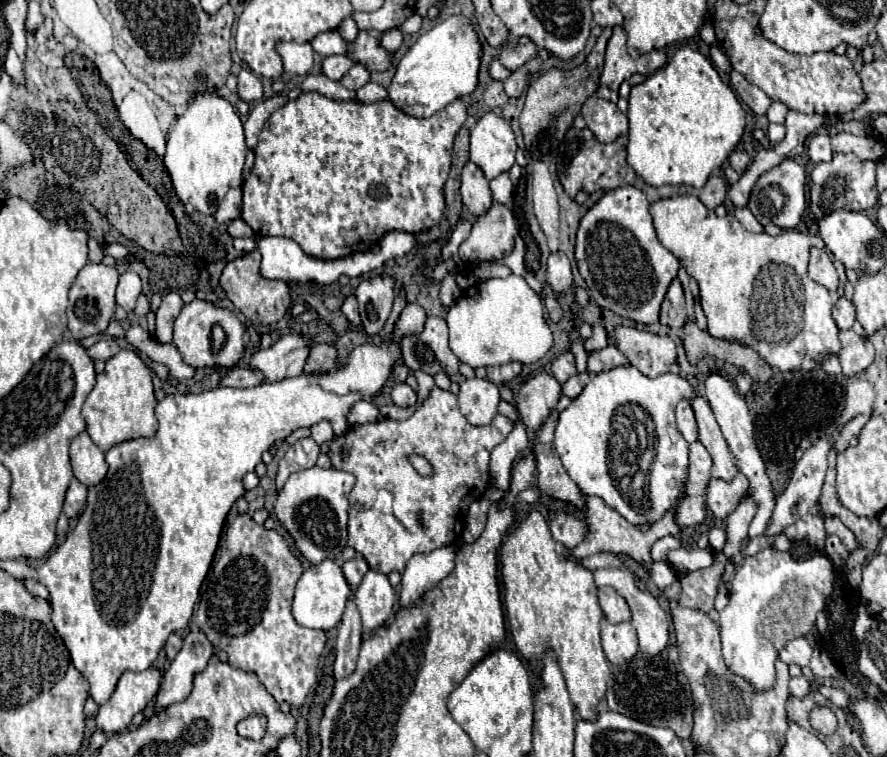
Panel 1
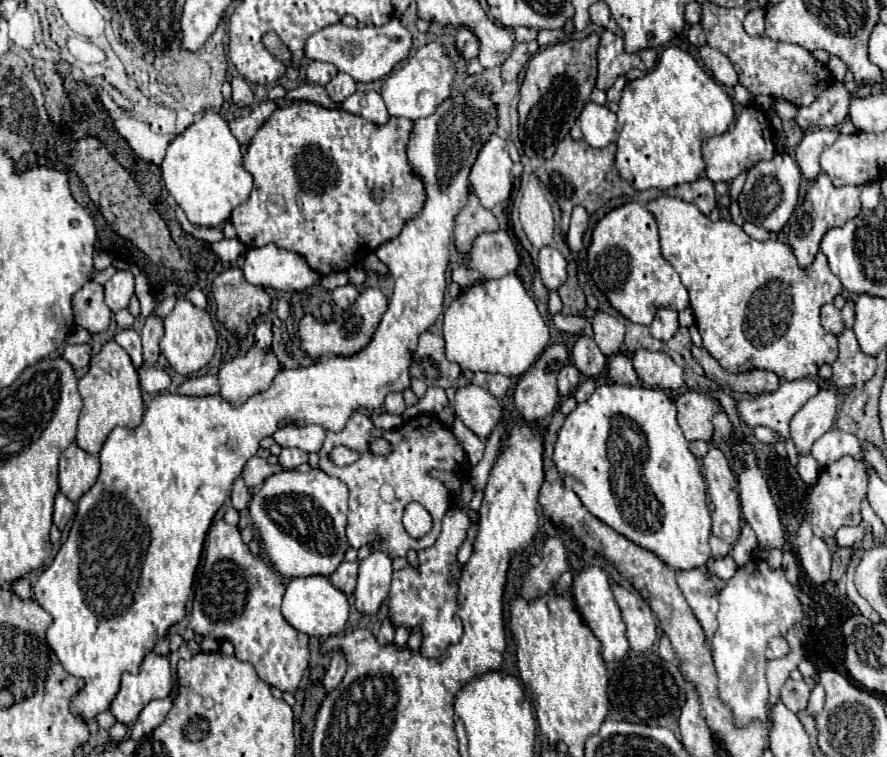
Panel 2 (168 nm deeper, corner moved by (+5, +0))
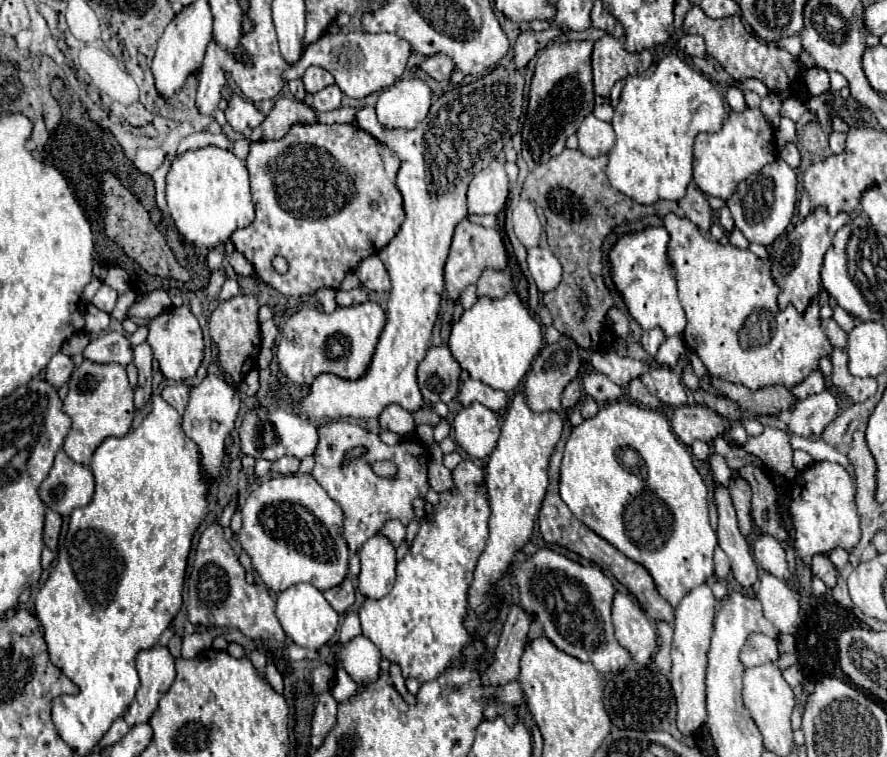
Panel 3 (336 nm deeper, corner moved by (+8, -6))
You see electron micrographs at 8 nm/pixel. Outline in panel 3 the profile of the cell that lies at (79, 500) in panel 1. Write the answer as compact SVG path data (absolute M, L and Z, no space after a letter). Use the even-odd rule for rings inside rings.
M48 509L46 511L46 521L44 521L44 545L50 547L52 551L56 551L60 527L62 527L62 517L56 511Z

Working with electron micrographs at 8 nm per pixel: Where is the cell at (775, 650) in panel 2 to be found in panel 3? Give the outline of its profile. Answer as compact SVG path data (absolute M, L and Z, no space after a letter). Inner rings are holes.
M750 633L748 635L748 641L740 653L740 661L744 663L744 667L762 665L762 663L776 661L776 659L778 659L776 639L764 635L764 633Z

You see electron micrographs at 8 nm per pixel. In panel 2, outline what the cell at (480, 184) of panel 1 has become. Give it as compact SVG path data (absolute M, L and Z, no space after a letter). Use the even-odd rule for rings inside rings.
M469 189L469 197L467 197L467 205L459 211L459 215L455 217L455 245L461 253L467 253L473 239L483 233L483 231L497 231L499 223L495 219L495 215L481 207L477 195Z

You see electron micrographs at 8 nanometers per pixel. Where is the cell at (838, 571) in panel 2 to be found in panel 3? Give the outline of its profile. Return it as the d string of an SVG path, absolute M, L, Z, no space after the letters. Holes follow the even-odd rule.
M816 555L810 563L810 569L812 569L812 575L816 575L818 579L822 579L826 583L826 587L832 589L836 585L838 573L826 555Z

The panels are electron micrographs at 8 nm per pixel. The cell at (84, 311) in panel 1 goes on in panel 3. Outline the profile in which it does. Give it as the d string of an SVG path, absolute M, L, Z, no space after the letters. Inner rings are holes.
M88 305L86 307L84 319L86 319L86 331L90 335L100 335L110 325L110 315L104 313L104 311L100 311L100 309L96 309L94 305Z

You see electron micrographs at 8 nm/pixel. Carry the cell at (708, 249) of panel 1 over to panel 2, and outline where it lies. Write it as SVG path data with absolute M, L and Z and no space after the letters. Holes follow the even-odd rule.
M659 197L647 203L647 209L657 219L661 253L665 261L679 273L681 283L689 291L691 309L695 313L695 323L703 337L703 347L727 369L727 371L747 371L747 369L767 369L779 375L781 381L805 379L817 375L823 363L833 363L837 359L837 337L827 333L819 321L819 309L833 301L843 291L841 281L831 273L827 257L819 251L811 267L799 267L791 247L777 239L757 241L749 237L733 221L711 221L693 203L679 197ZM763 283L791 283L791 295L755 295Z

